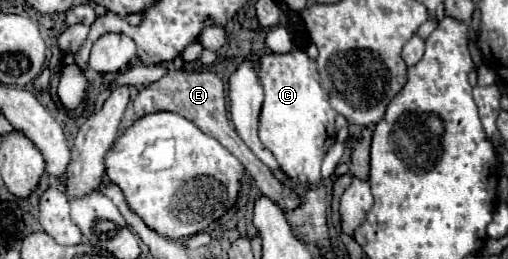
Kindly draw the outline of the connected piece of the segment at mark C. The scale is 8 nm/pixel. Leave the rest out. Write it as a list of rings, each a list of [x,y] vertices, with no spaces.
[[[291,50],[287,54],[261,54],[257,78],[265,90],[265,100],[259,114],[259,138],[267,150],[273,152],[283,172],[297,186],[315,186],[321,182],[321,162],[327,148],[335,143],[335,118],[337,112],[329,106],[329,94],[321,88],[317,62],[305,50]]]

